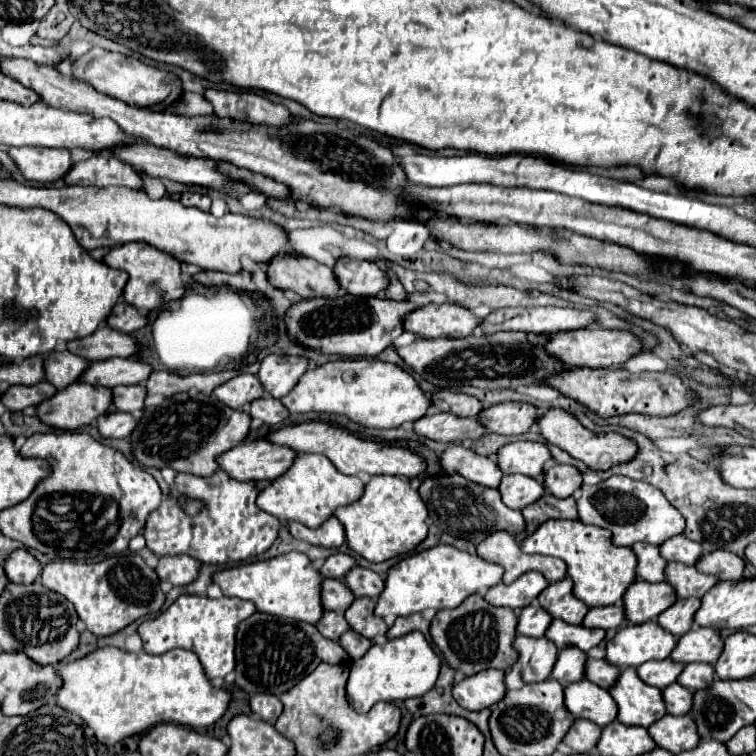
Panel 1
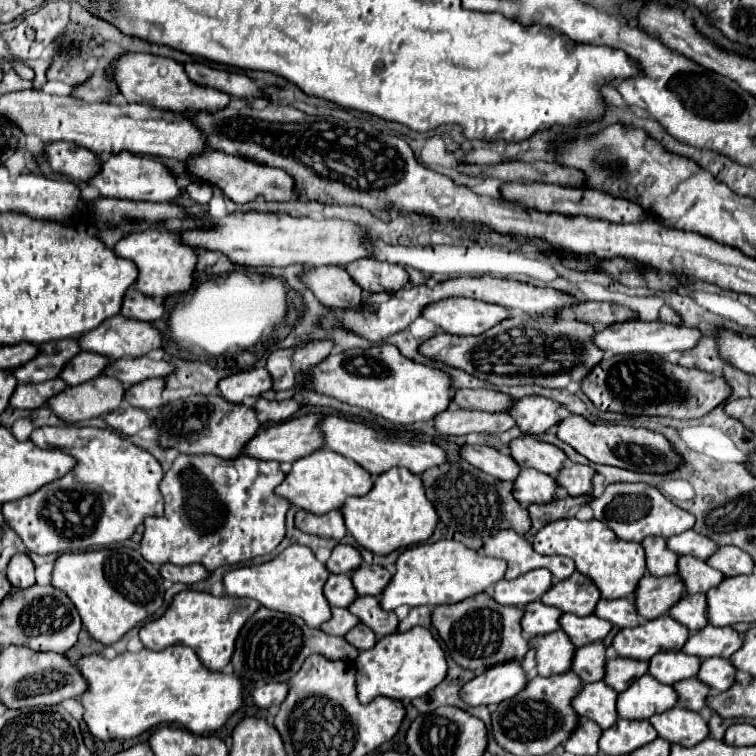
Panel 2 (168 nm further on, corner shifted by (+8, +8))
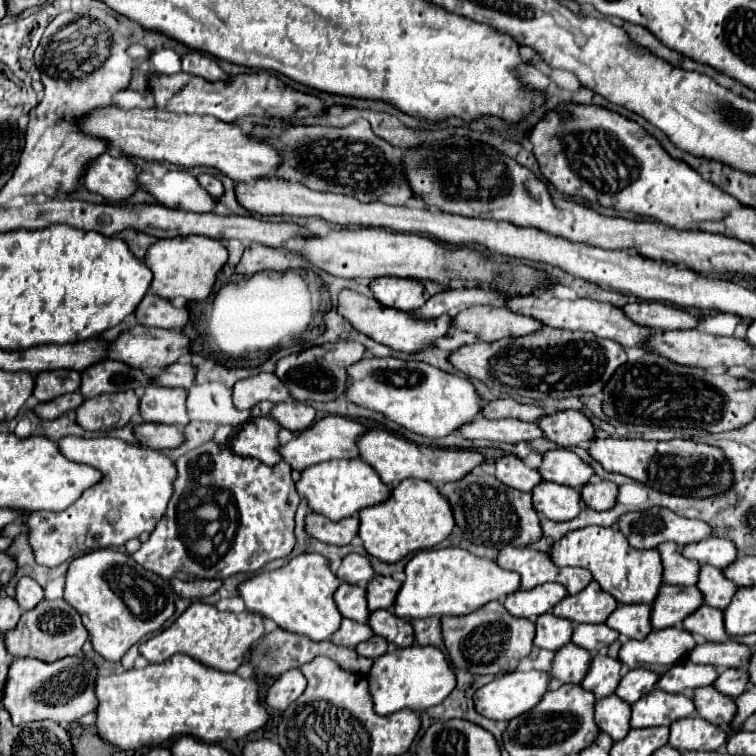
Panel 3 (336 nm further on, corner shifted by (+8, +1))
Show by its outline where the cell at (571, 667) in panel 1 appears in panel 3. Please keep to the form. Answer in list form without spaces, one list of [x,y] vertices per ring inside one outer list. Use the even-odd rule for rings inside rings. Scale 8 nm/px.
[[[596,655],[590,671],[586,673],[580,685],[586,691],[594,691],[598,699],[604,699],[616,691],[618,683],[620,683],[620,663],[616,659]]]

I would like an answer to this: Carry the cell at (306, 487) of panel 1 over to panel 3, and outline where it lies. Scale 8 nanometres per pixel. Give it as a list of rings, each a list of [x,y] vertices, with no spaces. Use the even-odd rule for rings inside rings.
[[[360,457],[312,465],[300,473],[300,481],[296,483],[296,489],[308,501],[314,513],[322,513],[332,521],[352,517],[360,509],[378,505],[392,495],[392,487],[382,483],[378,473]]]

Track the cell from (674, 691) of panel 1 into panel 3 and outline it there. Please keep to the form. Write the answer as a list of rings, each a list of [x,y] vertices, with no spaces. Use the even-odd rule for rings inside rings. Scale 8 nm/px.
[[[700,687],[694,691],[696,713],[714,725],[730,725],[736,715],[736,703],[732,697],[716,691],[714,687]]]

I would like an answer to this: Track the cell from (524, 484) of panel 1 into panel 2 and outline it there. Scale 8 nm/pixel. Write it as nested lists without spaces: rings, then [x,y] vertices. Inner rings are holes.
[[[522,468],[520,476],[516,476],[516,480],[514,480],[512,494],[526,508],[534,502],[538,502],[538,504],[552,502],[556,498],[556,492],[554,492],[556,486],[558,484],[552,476],[532,470],[532,468]]]

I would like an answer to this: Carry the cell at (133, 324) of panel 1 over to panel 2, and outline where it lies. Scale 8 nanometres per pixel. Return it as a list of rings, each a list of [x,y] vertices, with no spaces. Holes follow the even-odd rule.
[[[132,286],[132,288],[128,288],[128,292],[124,294],[120,314],[122,314],[124,318],[154,322],[154,320],[162,318],[162,314],[164,314],[164,304],[154,302],[152,298],[144,296],[142,292],[138,292],[138,290]]]

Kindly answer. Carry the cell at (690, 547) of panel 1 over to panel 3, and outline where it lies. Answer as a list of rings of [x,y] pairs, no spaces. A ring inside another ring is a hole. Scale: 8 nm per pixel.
[[[708,537],[704,541],[686,545],[684,555],[688,559],[702,563],[702,565],[708,563],[708,565],[714,565],[718,569],[724,569],[738,557],[738,549],[732,541],[728,541],[724,537]]]

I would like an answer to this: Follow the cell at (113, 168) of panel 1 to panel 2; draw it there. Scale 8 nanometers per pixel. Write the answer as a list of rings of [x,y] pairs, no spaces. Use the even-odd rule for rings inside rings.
[[[118,152],[118,156],[110,156],[102,160],[100,172],[88,180],[90,186],[98,188],[102,198],[122,198],[122,200],[150,200],[150,202],[170,202],[180,194],[180,186],[176,184],[176,178],[164,168],[162,162],[156,162],[152,158],[144,156],[132,156],[130,152]]]

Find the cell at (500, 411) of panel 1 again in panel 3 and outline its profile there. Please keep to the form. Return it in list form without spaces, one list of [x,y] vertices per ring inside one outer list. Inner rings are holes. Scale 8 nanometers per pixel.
[[[560,411],[538,421],[544,435],[560,447],[586,447],[596,435],[592,421],[582,411]]]

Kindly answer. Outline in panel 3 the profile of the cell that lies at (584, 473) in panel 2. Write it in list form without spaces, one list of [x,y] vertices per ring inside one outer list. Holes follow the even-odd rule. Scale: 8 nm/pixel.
[[[594,479],[582,489],[582,501],[594,511],[608,511],[616,505],[618,485],[612,481]]]

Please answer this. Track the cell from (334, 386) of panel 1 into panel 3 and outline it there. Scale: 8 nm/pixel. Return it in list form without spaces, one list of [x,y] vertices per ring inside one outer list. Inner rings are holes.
[[[368,359],[348,367],[350,385],[346,397],[366,409],[384,413],[388,419],[424,437],[446,437],[462,425],[472,423],[482,413],[482,399],[474,385],[460,377],[446,373],[438,367],[412,359]]]

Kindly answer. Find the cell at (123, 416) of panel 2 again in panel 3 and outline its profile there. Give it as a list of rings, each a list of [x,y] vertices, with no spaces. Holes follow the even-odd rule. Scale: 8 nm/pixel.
[[[140,423],[134,429],[134,435],[138,437],[140,445],[162,451],[162,449],[176,449],[184,443],[184,431],[180,431],[174,425],[162,425],[162,423]]]

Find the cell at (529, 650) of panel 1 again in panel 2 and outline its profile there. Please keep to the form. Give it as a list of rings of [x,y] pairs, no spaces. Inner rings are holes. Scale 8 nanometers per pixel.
[[[556,630],[548,636],[534,636],[530,638],[530,646],[536,650],[538,676],[552,676],[570,670],[574,646],[564,632]]]

